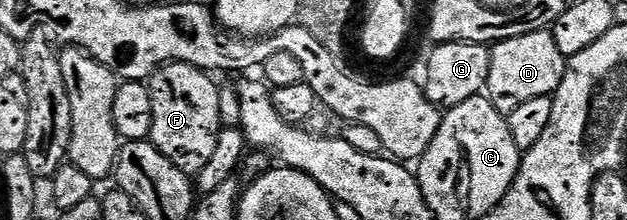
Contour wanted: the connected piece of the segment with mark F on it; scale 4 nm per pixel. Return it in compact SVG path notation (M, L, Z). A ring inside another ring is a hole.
M173 62L160 68L149 79L153 100L153 128L149 141L189 176L198 176L213 160L223 126L220 87L215 86L211 78L214 77L206 70L198 70L184 62Z

